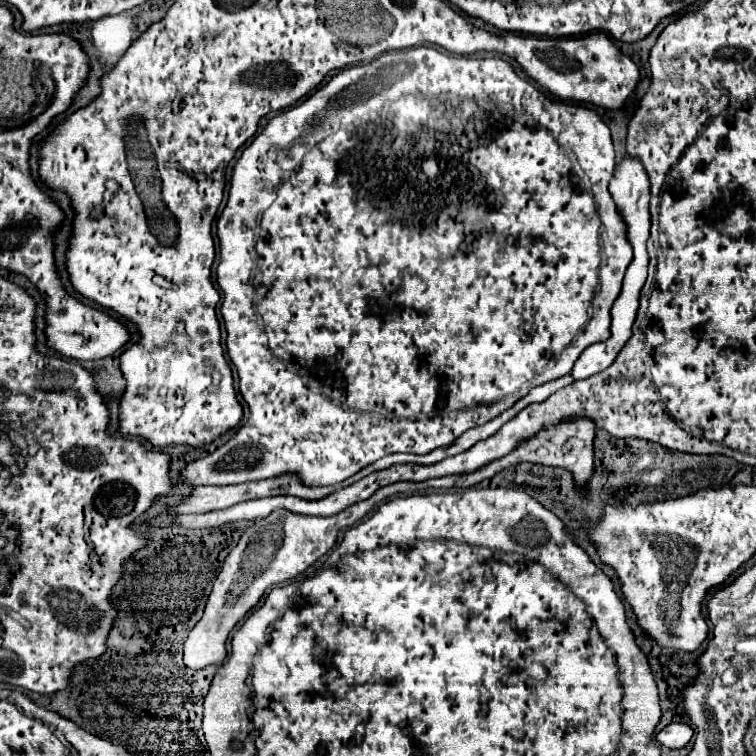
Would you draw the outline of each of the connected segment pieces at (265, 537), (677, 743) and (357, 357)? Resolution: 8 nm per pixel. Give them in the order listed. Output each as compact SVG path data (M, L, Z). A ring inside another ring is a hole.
M276 510L270 516L256 520L224 560L224 566L208 596L204 616L184 642L184 664L200 670L210 664L224 662L226 638L230 630L260 602L270 586L296 578L320 556L324 556L336 544L340 524L342 522L336 516L310 518L286 510Z
M668 724L662 732L658 732L658 742L666 748L684 748L694 730L688 724Z
M418 46L418 48L408 48L408 50L392 50L392 52L386 52L386 54L382 54L382 56L380 56L380 58L376 58L376 60L372 60L372 62L368 62L368 64L364 64L364 66L352 66L352 68L346 68L346 70L340 70L340 72L338 72L338 74L336 74L336 76L332 76L332 80L330 80L330 82L328 82L328 84L326 84L326 86L322 86L322 88L320 88L320 90L316 90L316 92L314 92L314 94L310 94L310 96L308 96L308 98L306 98L306 100L304 100L304 102L302 102L302 104L298 104L298 106L294 106L294 108L288 108L288 110L284 110L284 112L280 112L280 114L278 114L278 116L274 116L274 118L272 118L272 122L268 122L268 126L266 126L266 128L264 128L264 130L262 130L262 132L260 132L260 134L258 134L258 136L256 136L256 138L254 138L254 140L252 140L252 144L250 144L250 146L248 146L248 148L244 148L244 152L242 152L242 156L240 156L240 158L238 158L238 162L236 162L236 166L234 166L234 170L232 170L232 180L230 180L230 192L228 192L228 202L226 202L226 208L224 208L224 212L222 212L222 214L220 214L220 218L218 218L218 224L216 224L216 228L218 228L218 238L220 238L220 264L218 264L218 268L216 268L216 274L218 274L218 284L220 284L220 288L222 288L222 292L224 292L224 302L222 302L222 308L220 308L220 312L222 312L222 318L224 318L224 326L226 326L226 332L228 332L228 336L226 336L226 346L228 346L228 356L230 356L230 360L232 360L232 364L234 364L234 366L236 366L236 370L238 370L238 376L240 376L240 394L242 394L242 398L244 398L244 400L246 400L246 404L248 404L248 408L250 408L250 416L248 416L248 420L246 420L246 424L244 424L244 426L242 426L242 428L240 428L240 430L238 430L238 432L236 432L236 434L234 434L234 438L230 438L230 440L228 440L228 442L226 442L226 444L224 444L224 446L220 446L220 448L218 448L218 450L216 450L216 452L214 452L214 454L210 454L210 456L206 456L206 458L202 458L202 460L196 460L196 462L192 462L192 464L188 464L188 466L186 466L186 470L184 470L184 472L182 472L182 476L184 476L184 478L186 478L186 480L190 480L190 482L192 482L192 484L194 484L194 486L204 486L204 484L212 484L212 486L226 486L226 484L242 484L242 482L248 482L248 480L266 480L266 478L272 478L272 476L284 476L284 474L296 474L296 476L298 476L298 478L300 478L300 480L302 480L302 484L306 484L306 486L334 486L334 484L340 484L340 482L342 482L342 480L346 480L346 478L350 478L350 476L354 476L354 474L356 474L356 472L360 472L360 470L362 470L362 468L366 468L366 466L370 466L370 464L374 464L374 462L376 462L376 460L380 460L380 458L382 458L382 456L386 456L386 454L396 454L396 452L408 452L408 454L428 454L428 452L432 452L432 450L436 450L436 448L442 448L442 446L450 446L450 444L452 444L452 442L454 442L454 440L456 440L456 438L458 438L458 436L462 436L462 434L464 434L464 432L466 432L466 430L470 430L470 428L474 428L474 426L480 426L480 424L486 424L486 422L488 422L488 420L492 420L492 418L496 418L496 416L498 416L498 414L502 414L502 412L504 412L504 410L508 410L508 402L506 402L506 400L504 400L504 396L510 396L510 394L514 394L514 392L516 392L516 396L510 396L510 406L512 406L512 404L514 404L514 402L516 402L516 400L520 400L520 398L522 398L522 396L524 396L524 392L518 392L518 390L520 390L520 388L522 388L522 386L524 386L524 384L526 384L526 382L532 382L532 380L534 380L534 378L536 378L536 376L538 376L538 374L540 374L540 372L544 372L544 370L546 370L546 368L548 368L548 366L550 366L550 364L556 364L556 360L560 360L560 358L562 358L562 376L566 376L566 374L570 374L570 370L572 370L572 366L574 366L574 362L576 362L576 360L578 360L578 356L580 356L580 354L582 354L582 352L584 352L584 348L588 348L588 346L590 346L590 344L594 344L594 342L602 342L602 340L606 340L606 338L608 338L608 336L610 336L610 308L612 308L612 302L614 302L614 300L616 300L616 298L618 298L618 294L620 294L620 288L622 288L622 278L624 278L624 272L626 272L626 266L628 266L628 264L630 264L630 262L632 262L632 246L630 246L630 242L628 242L628 238L626 238L626 222L624 222L624 220L622 220L622 216L620 216L620 212L618 212L618 208L616 208L616 204L614 204L614 200L612 200L612 196L610 196L610 192L608 192L608 182L610 182L610 178L612 178L612 174L614 174L614 166L616 166L616 156L614 156L614 148L612 148L612 138L610 138L610 128L608 128L608 126L606 126L606 124L604 124L604 120L602 120L602 118L600 118L600 116L598 116L598 112L594 112L594 110L590 110L590 108L584 108L584 106L576 106L576 104L568 104L568 102L562 102L562 100L556 100L556 98L552 98L552 96L546 96L546 94L544 94L544 92L542 92L542 90L538 90L538 88L536 88L536 86L534 86L534 84L530 84L530 82L528 82L528 80L526 80L526 78L522 78L522 76L518 76L518 74L516 74L516 70L514 70L514 68L512 68L512 64L510 64L510 62L506 62L506 60L502 60L502 58L475 58L475 57L473 57L473 58L471 58L471 57L468 57L468 56L465 56L465 57L464 57L464 56L446 56L446 54L444 54L444 52L440 52L440 50L436 50L436 48L432 48L432 46ZM344 112L358 112L358 114L366 114L366 112L367 112L367 114L368 114L368 116L364 116L364 118L366 118L366 120L356 120L356 124L352 124L352 128L344 128L344 126L342 126L342 128L340 128L340 124L342 124L342 122L344 122L344 120L340 120L340 118L342 118L342 114L344 114ZM588 178L590 178L590 182L592 182L592 192L594 192L594 200L596 200L596 206L598 206L598 212L596 212L596 206L594 206L594 200L592 200L592 192L590 192L590 188L588 188ZM262 212L264 212L264 216L262 216L262 220L260 220L260 232L258 232L258 240L256 240L256 237L254 237L254 230L256 230L256 228L258 228L258 214L262 214ZM600 220L602 220L602 224L604 224L604 232L602 232L602 240L604 240L604 246L606 246L606 262L604 262L604 264L602 264L602 248L600 248L600 232L598 232L598 230L600 230ZM253 270L254 270L254 284L256 284L256 296L258 296L258 302L254 302L254 286L252 286L252 282L250 282L250 277L253 277ZM598 270L600 270L600 290L598 290L598 292L596 292L596 290L594 290L594 288L596 288L596 284L598 284ZM590 300L592 300L592 306L594 306L594 316L592 316L592 320L590 320L590 322L588 322L588 324L586 324L586 320L588 320L588 308L590 308ZM256 306L258 306L258 312L260 312L260 318L262 318L262 322L264 322L264 326L262 326L262 328L264 328L264 330L262 330L262 328L260 328L260 324L258 324L258 312L256 312ZM276 357L278 357L278 358L280 358L280 359L282 359L282 360L286 360L286 359L287 359L287 357L292 357L292 358L294 358L294 359L295 359L295 360L298 360L298 358L299 358L299 361L300 361L300 364L304 364L304 368L300 368L300 372L304 372L304 380L308 380L308 386L306 386L306 384L304 384L304 382L302 382L302 378L300 378L300 374L298 374L298 372L296 372L296 368L294 368L294 364L290 364L290 362L282 362L282 360L278 360L278 358L276 358ZM366 412L376 412L376 414L382 414L382 416L390 416L390 414L392 414L392 418L362 418L362 414L366 414Z

